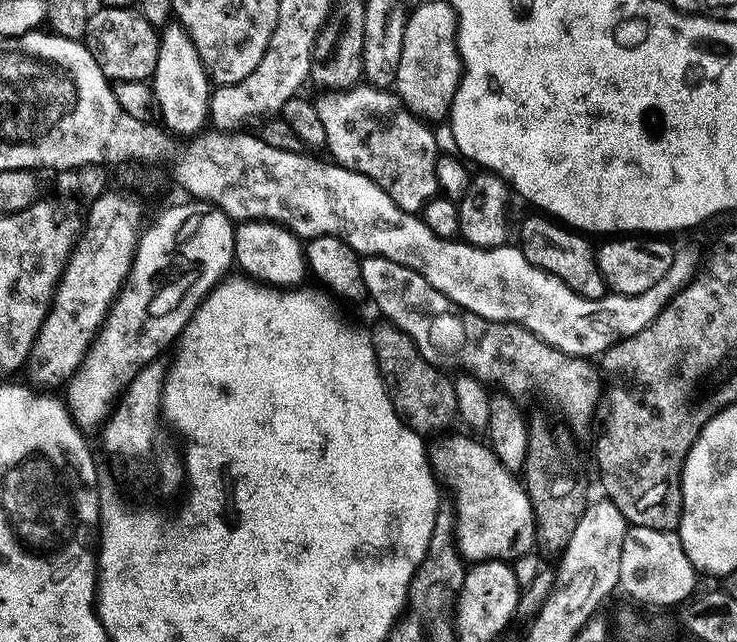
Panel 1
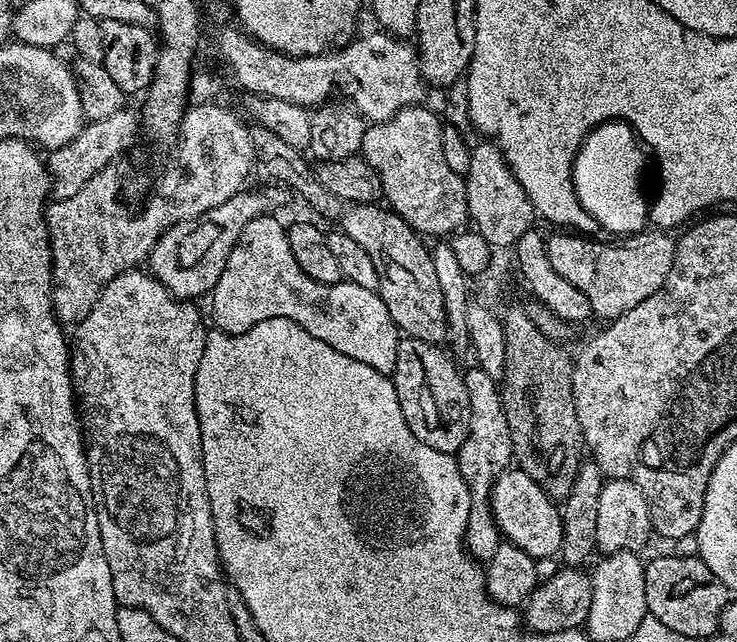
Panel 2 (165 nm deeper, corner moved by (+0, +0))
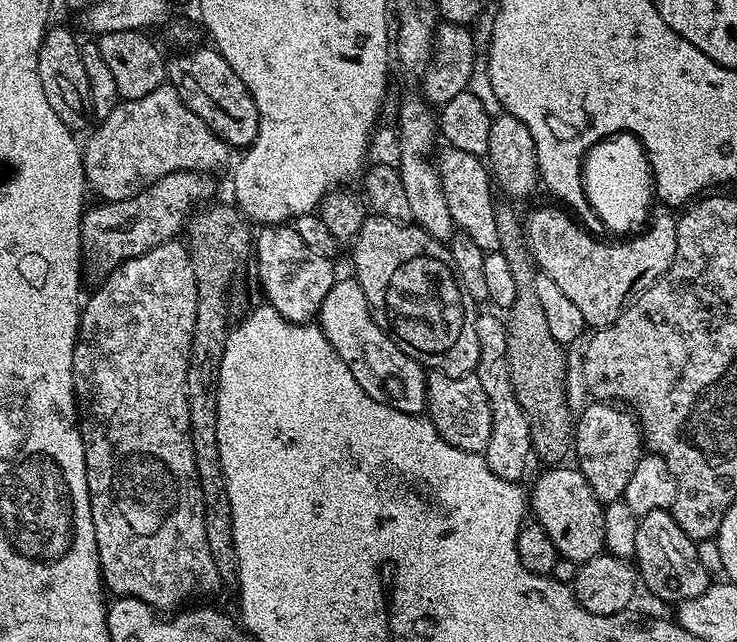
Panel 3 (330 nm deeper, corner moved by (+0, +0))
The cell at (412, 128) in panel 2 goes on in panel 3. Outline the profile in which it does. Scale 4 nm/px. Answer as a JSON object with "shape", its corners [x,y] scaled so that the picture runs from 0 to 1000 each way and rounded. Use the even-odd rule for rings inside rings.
{"shape":[[[598,229],[590,238],[592,269],[597,274],[600,296],[605,302],[605,321],[611,321],[611,340],[623,360],[638,364],[657,394],[676,388],[676,346],[670,346],[674,313],[668,312],[670,282],[661,254],[643,240],[632,240],[620,231]]]}

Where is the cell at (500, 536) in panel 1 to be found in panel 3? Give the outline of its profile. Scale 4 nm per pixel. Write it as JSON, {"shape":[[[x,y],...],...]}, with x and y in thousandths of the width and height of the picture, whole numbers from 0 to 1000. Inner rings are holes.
{"shape":[[[744,726],[719,760],[719,798],[726,815],[746,832],[756,861],[783,882],[801,875],[801,869],[815,864],[820,850],[820,794],[801,751],[782,726]]]}

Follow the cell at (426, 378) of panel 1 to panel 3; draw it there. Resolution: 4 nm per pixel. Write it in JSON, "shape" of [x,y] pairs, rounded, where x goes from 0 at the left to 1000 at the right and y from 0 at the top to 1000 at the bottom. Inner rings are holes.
{"shape":[[[586,579],[581,586],[578,648],[597,681],[621,701],[655,706],[665,688],[665,626],[659,620],[659,607],[654,607],[654,595],[649,595],[645,583],[607,586]]]}

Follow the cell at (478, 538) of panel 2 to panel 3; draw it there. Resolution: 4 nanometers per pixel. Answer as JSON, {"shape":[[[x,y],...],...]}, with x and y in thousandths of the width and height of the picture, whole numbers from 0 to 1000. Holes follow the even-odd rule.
{"shape":[[[651,486],[646,495],[649,520],[649,564],[645,584],[654,595],[654,607],[659,607],[659,620],[665,626],[665,688],[657,696],[657,718],[676,738],[676,745],[710,749],[711,734],[716,729],[716,710],[723,709],[719,688],[719,664],[714,657],[714,645],[708,632],[703,632],[703,620],[697,620],[697,604],[692,601],[692,576],[687,558],[685,500],[672,492],[674,488]]]}

